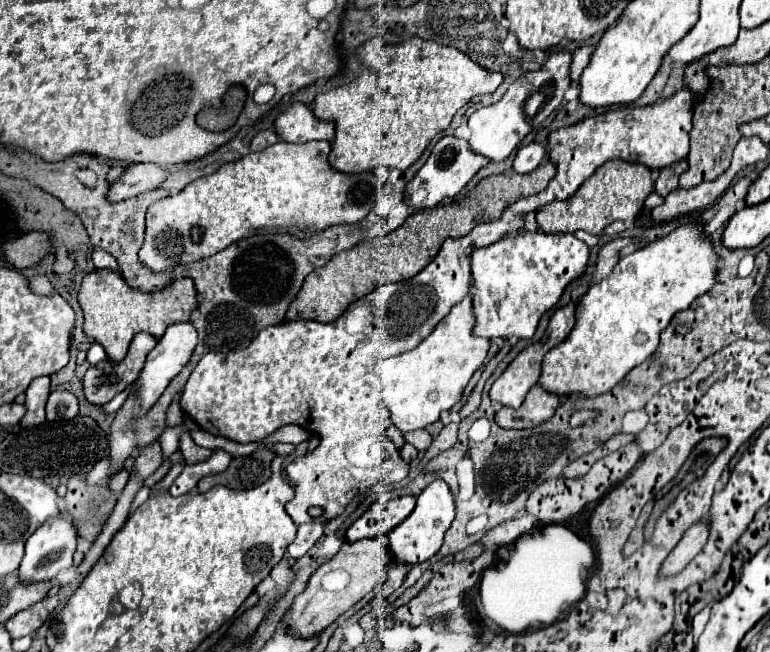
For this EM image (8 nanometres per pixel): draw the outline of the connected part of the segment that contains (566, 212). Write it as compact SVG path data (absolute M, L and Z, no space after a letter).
M621 159L609 161L597 169L573 197L565 201L553 201L537 211L537 223L545 233L575 233L583 229L593 235L601 235L601 231L613 221L633 221L637 213L643 209L643 201L653 193L651 169L641 163L627 163Z

